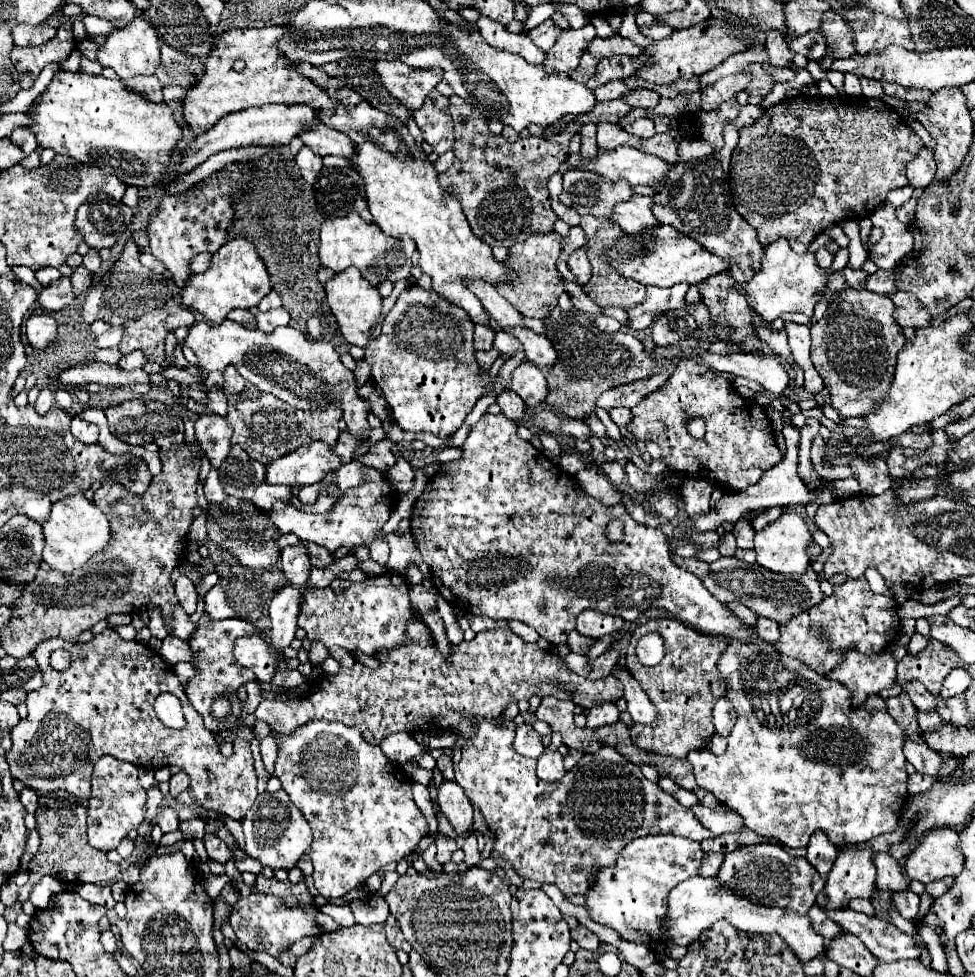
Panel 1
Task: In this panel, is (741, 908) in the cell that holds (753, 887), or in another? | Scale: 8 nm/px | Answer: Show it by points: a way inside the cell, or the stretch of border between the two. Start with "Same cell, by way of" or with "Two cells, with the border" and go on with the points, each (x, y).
Two cells, with the border (717, 876), (719, 881), (730, 886), (736, 894), (750, 898), (752, 902), (758, 902), (759, 905), (780, 907), (795, 910), (800, 914), (808, 914)

